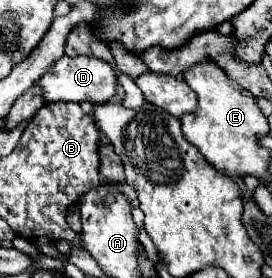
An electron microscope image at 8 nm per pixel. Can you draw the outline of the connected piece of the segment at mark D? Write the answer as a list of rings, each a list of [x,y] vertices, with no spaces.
[[[62,57],[60,61],[56,61],[56,65],[52,65],[52,69],[48,69],[48,73],[38,81],[38,85],[44,89],[44,97],[46,101],[90,101],[94,105],[106,103],[118,87],[116,81],[116,73],[110,67],[110,63],[100,61],[96,57]]]

